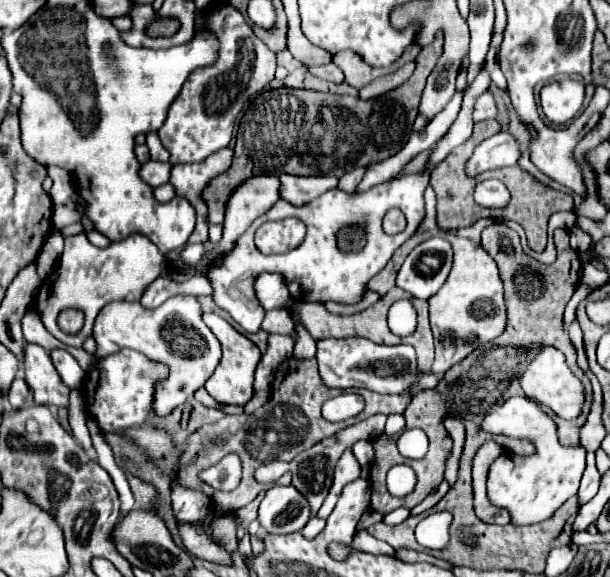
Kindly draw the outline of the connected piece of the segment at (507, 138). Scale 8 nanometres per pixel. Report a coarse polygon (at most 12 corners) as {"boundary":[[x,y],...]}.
{"boundary":[[499,132],[475,148],[467,174],[515,166],[517,138]]}

